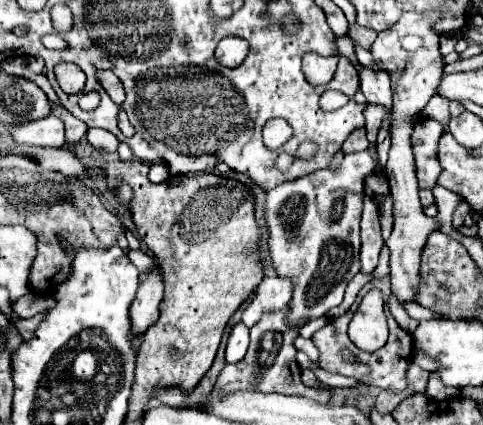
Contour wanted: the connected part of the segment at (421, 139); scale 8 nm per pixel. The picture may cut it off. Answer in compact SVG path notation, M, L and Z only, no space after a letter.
M420 119L414 125L412 149L415 155L416 176L420 189L432 189L440 175L440 163L436 159L438 139L444 127L434 119Z

